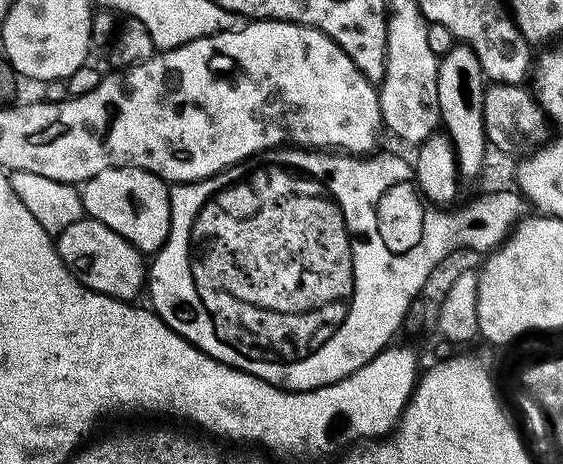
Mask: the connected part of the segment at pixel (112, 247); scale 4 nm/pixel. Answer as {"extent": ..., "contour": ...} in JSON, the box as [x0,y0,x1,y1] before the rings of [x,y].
{"extent":[54,218,146,301],"contour":[[[81,218],[66,230],[62,230],[54,240],[56,252],[62,262],[87,288],[112,296],[116,300],[135,301],[146,284],[145,257],[122,234],[110,230],[102,222],[91,218]]]}

